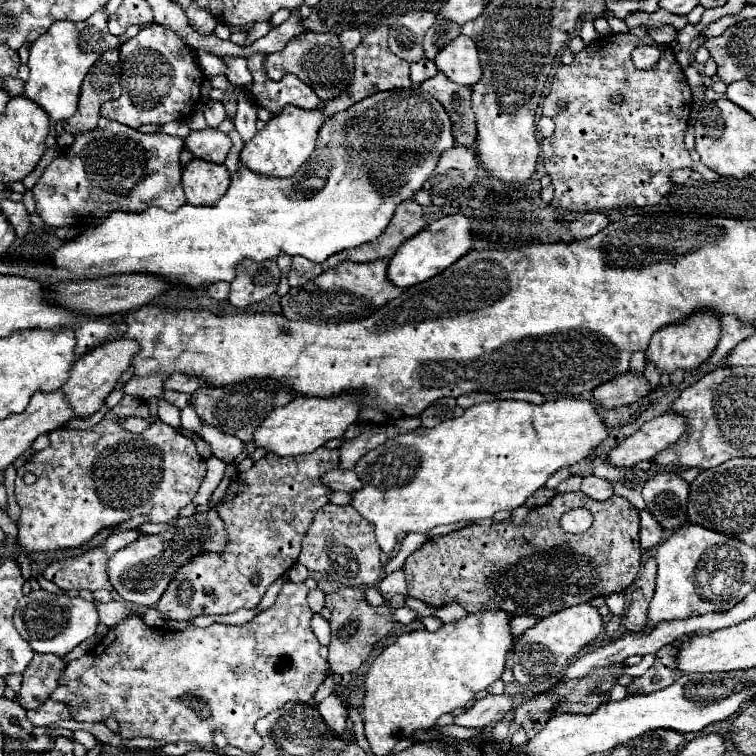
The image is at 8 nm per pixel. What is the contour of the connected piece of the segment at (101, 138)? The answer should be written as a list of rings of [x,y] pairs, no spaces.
[[[100,118],[94,130],[78,134],[74,144],[46,166],[46,172],[32,188],[36,212],[48,226],[72,226],[92,218],[106,218],[114,210],[142,212],[148,206],[172,212],[186,202],[180,186],[182,166],[178,162],[182,148],[184,140],[178,136],[142,134]]]

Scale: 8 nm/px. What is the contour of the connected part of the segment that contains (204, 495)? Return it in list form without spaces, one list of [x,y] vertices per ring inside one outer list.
[[[214,456],[206,460],[206,478],[194,498],[194,504],[208,504],[210,502],[212,492],[216,490],[216,486],[220,484],[220,480],[224,476],[224,468],[226,468],[226,464]]]

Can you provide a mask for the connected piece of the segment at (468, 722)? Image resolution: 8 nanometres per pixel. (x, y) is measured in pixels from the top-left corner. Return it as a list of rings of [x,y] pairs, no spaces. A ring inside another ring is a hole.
[[[502,694],[502,696],[484,696],[474,702],[472,708],[468,708],[464,714],[456,716],[454,724],[464,728],[490,728],[498,724],[504,714],[508,714],[514,708],[514,694]]]

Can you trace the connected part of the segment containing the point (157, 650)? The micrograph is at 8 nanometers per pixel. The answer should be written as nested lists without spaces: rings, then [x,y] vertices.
[[[286,582],[274,602],[272,608],[260,612],[252,622],[246,622],[242,626],[230,626],[230,624],[212,624],[208,628],[196,628],[196,626],[188,626],[186,630],[182,632],[170,632],[170,630],[162,630],[162,628],[150,628],[144,624],[142,616],[140,614],[132,614],[132,616],[126,616],[122,622],[114,624],[108,628],[108,634],[102,638],[102,642],[88,654],[84,654],[82,658],[70,662],[66,666],[66,670],[62,672],[62,678],[60,678],[60,686],[56,688],[56,692],[52,694],[54,700],[58,702],[66,702],[72,710],[72,716],[74,720],[78,722],[104,722],[108,716],[116,718],[118,724],[120,724],[120,730],[118,734],[124,738],[124,740],[132,740],[132,738],[138,738],[138,736],[144,736],[144,738],[154,738],[154,740],[162,740],[166,744],[170,742],[194,742],[198,746],[202,746],[204,750],[208,752],[216,752],[216,744],[214,744],[214,732],[222,732],[228,740],[230,746],[236,746],[244,752],[254,752],[262,746],[262,738],[256,736],[254,732],[254,724],[258,718],[270,714],[272,710],[276,708],[282,708],[284,702],[292,700],[292,702],[310,702],[314,692],[318,690],[318,686],[328,678],[328,664],[324,658],[320,658],[318,654],[318,648],[320,648],[320,642],[318,638],[314,636],[312,628],[310,628],[310,620],[312,620],[312,610],[306,602],[306,594],[308,594],[308,588],[306,584],[294,584],[294,582]]]

